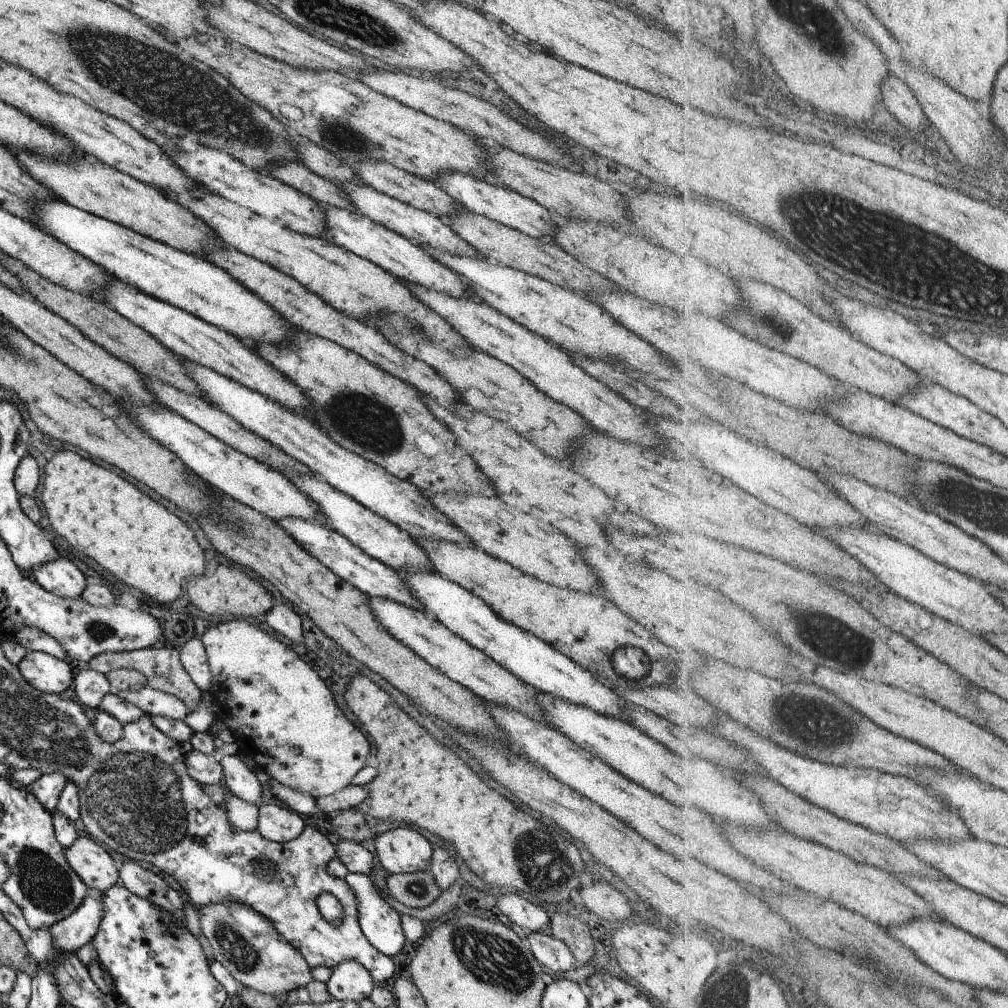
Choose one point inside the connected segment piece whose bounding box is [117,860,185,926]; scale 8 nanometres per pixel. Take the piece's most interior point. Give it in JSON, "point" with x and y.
{"point":[138,880]}

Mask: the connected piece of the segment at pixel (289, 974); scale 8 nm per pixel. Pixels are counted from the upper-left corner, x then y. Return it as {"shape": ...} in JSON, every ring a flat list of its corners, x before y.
{"shape":[[215,902,195,908,201,935,209,942,213,959,240,985,277,997,305,986,311,980,310,967,269,924,267,918,237,902]]}

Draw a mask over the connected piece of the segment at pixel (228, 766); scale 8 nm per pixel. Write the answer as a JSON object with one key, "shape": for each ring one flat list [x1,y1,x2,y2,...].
{"shape":[[241,756,218,757,221,764,223,782,227,787,228,794,237,796,239,800,259,806,261,804,261,785,256,776,243,764]]}

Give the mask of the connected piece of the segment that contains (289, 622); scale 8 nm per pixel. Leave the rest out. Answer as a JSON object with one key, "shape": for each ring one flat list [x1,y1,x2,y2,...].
{"shape":[[274,602,264,613,265,622,271,630,281,634,283,638,301,642,301,620,299,616,283,602]]}

